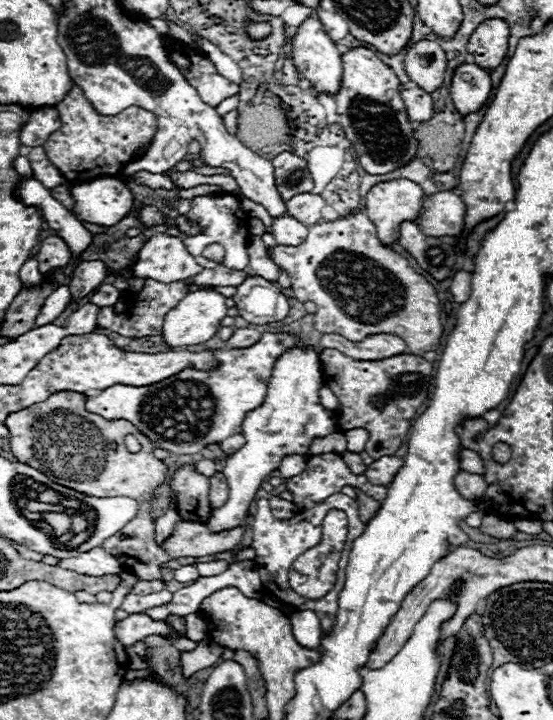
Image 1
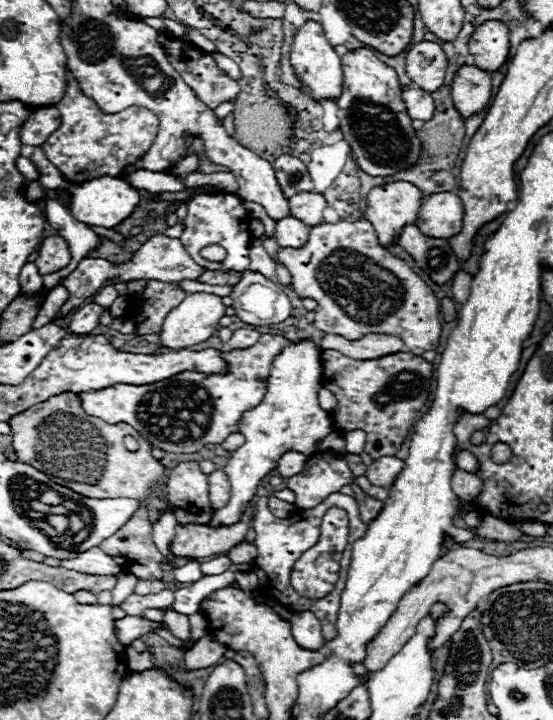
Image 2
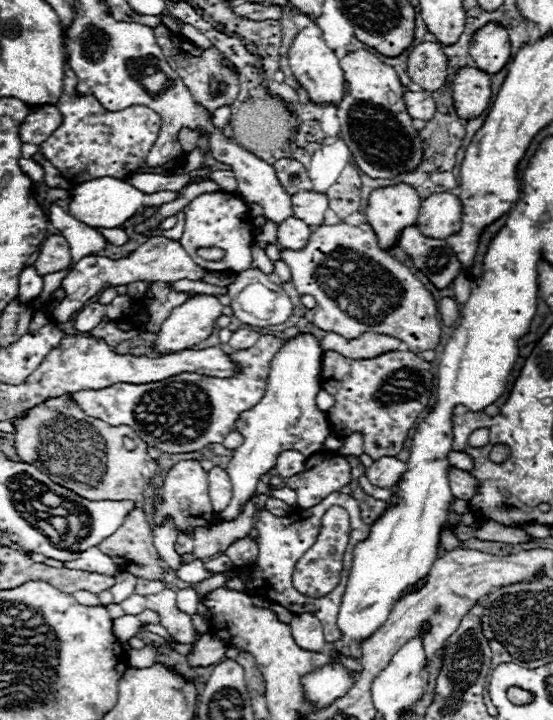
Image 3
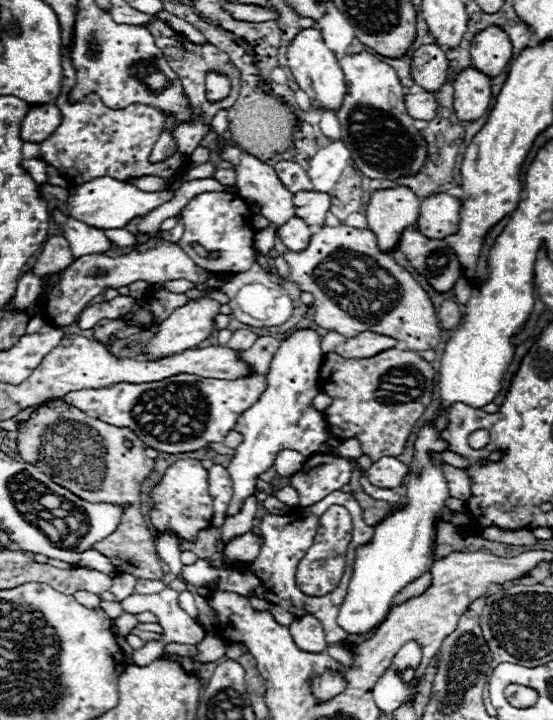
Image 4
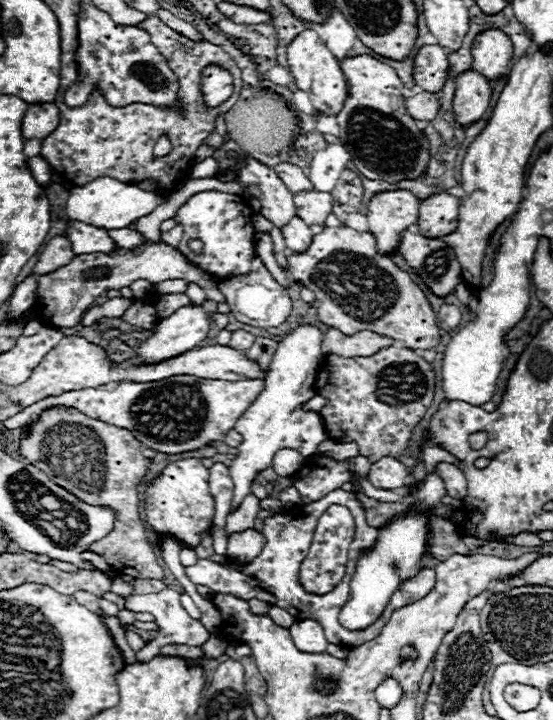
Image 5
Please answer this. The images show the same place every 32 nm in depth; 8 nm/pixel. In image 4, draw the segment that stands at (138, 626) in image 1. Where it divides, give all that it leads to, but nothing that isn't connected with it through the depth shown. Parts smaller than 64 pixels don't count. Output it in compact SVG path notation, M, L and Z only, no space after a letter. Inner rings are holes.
M122 614L120 618L116 618L116 631L123 637L127 637L132 633L133 630L138 624L138 620L133 614Z

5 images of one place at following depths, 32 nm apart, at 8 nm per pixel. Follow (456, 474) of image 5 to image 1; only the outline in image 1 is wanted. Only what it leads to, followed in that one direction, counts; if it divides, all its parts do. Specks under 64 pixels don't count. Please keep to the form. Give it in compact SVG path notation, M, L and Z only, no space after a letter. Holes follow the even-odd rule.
M460 472L456 478L454 478L454 484L456 484L456 490L468 498L468 500L480 500L484 498L484 490L486 490L486 482L482 476L478 474L470 474L470 472Z

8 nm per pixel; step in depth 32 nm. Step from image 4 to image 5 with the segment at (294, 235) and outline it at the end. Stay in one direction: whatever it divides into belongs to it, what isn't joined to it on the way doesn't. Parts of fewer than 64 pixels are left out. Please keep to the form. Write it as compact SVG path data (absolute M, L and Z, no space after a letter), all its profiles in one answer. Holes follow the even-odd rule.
M294 216L294 220L290 220L280 232L284 236L286 248L292 252L304 252L310 246L312 236L314 236L310 226L306 226L298 216Z

